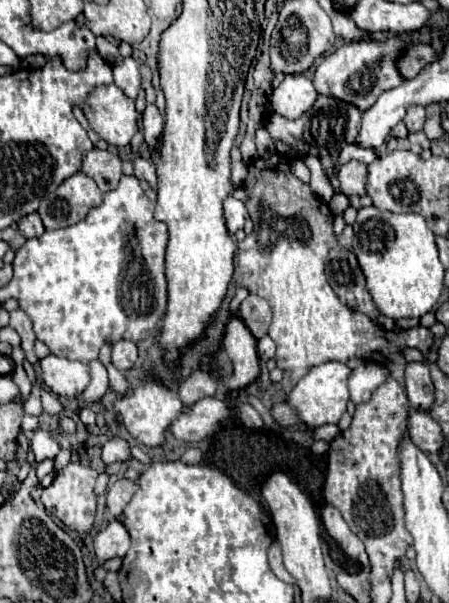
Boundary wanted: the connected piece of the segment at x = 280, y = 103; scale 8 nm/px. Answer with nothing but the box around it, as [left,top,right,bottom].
[271,75,317,119]

